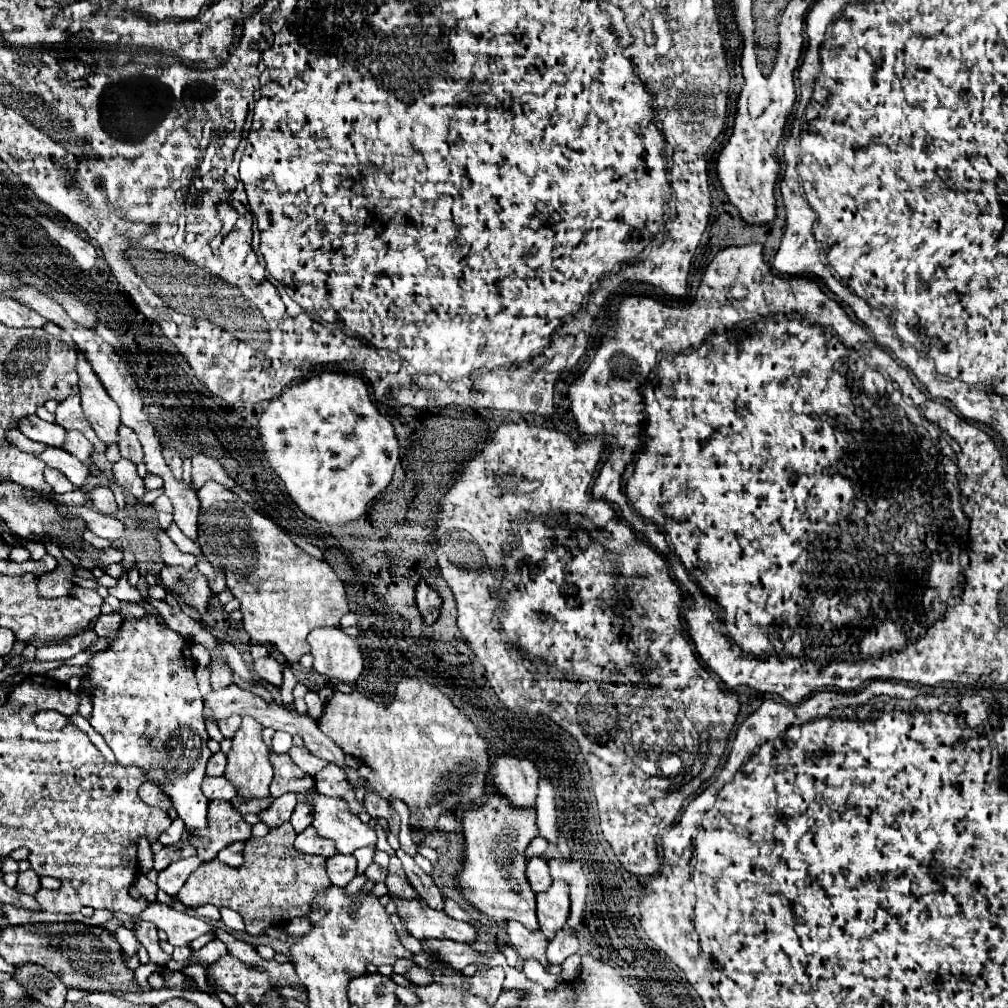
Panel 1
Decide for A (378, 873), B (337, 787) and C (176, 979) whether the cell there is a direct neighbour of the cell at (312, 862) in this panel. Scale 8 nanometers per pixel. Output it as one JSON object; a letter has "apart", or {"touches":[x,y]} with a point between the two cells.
{"A":"apart","B":"apart","C":"apart"}

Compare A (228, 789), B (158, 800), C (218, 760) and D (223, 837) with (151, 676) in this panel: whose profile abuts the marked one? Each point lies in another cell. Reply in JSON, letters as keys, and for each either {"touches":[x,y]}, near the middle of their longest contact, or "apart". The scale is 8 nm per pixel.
{"A":{"touches":[202,791]},"B":{"touches":[162,790]},"C":{"touches":[206,764]},"D":{"touches":[207,821]}}

